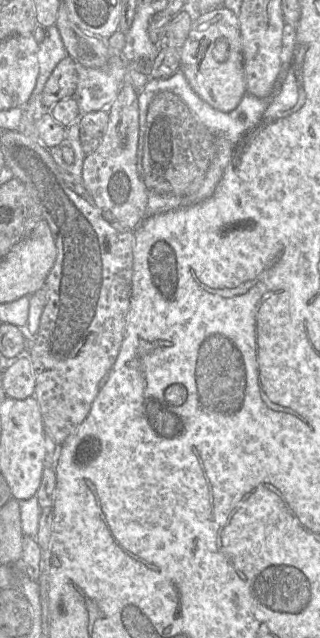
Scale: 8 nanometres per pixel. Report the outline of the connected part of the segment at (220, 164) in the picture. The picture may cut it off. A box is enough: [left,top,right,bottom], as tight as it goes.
[137,70,271,217]

